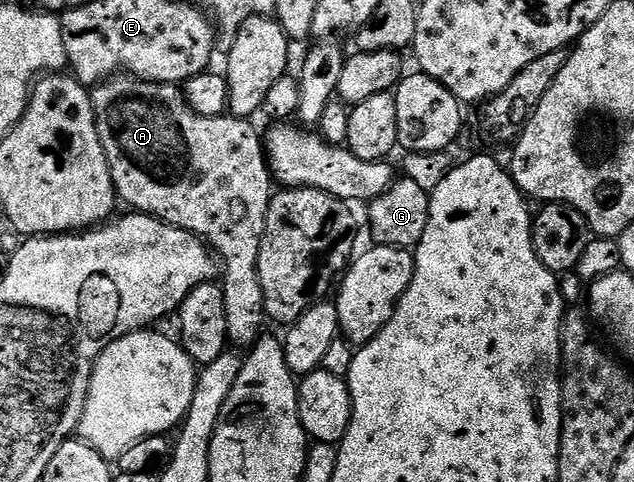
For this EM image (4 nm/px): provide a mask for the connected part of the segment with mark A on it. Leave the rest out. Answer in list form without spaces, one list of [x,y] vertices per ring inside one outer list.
[[[113,76],[101,81],[91,95],[98,136],[110,164],[110,176],[119,201],[123,205],[125,202],[133,211],[150,214],[183,230],[191,230],[204,239],[222,262],[224,257],[222,285],[228,341],[236,348],[255,346],[265,333],[266,315],[264,293],[258,276],[258,256],[260,241],[264,239],[268,205],[274,193],[274,179],[262,134],[251,126],[253,123],[247,118],[198,116],[198,112],[188,107],[183,89],[171,82],[144,82],[131,76]]]

